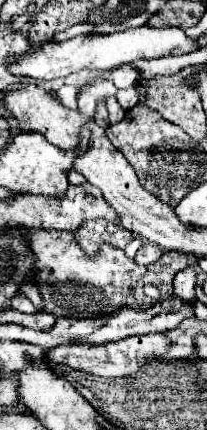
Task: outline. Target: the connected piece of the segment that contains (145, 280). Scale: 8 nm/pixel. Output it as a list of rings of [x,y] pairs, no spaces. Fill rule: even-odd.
[[[23,227],[23,231],[27,233],[27,245],[29,245],[29,249],[31,249],[33,255],[35,255],[35,267],[31,267],[31,269],[35,271],[33,281],[35,281],[35,285],[37,285],[41,297],[43,297],[43,313],[49,313],[49,315],[55,315],[55,317],[99,317],[99,315],[109,315],[113,309],[119,309],[119,307],[139,307],[139,309],[143,309],[143,307],[151,307],[153,303],[159,303],[159,301],[169,299],[169,297],[173,295],[173,279],[175,279],[175,275],[177,275],[179,271],[183,271],[183,267],[187,267],[187,257],[185,257],[185,255],[175,255],[175,251],[163,255],[163,257],[161,257],[157,263],[153,263],[153,265],[145,265],[145,267],[141,267],[141,265],[135,265],[133,259],[129,259],[121,249],[111,247],[111,245],[103,245],[103,247],[97,251],[97,255],[89,257],[89,255],[79,247],[79,243],[75,243],[73,233],[63,233],[63,231],[43,231],[43,229],[27,229],[27,227]]]

